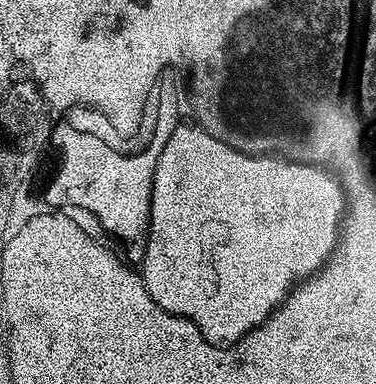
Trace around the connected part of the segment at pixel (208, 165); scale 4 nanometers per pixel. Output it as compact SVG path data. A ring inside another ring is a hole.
M185 124L180 134L168 142L164 158L160 158L160 182L156 182L156 202L152 202L152 246L148 246L148 266L144 266L144 274L148 274L148 290L152 290L152 294L156 294L156 302L164 302L168 310L180 310L180 314L196 318L212 342L228 342L228 338L244 334L248 326L256 326L256 322L268 314L268 306L272 306L272 302L288 290L288 282L296 282L300 274L308 274L308 270L312 270L312 262L324 254L324 246L328 246L328 242L332 242L332 234L336 234L336 214L340 214L336 182L332 182L332 178L324 178L320 170L308 170L308 166L284 166L284 162L268 162L268 158L264 158L264 162L256 162L256 158L240 158L240 154L224 150L224 142L207 134L203 126ZM176 154L180 154L180 174L168 174L168 166L176 170ZM168 186L172 186L172 194L164 194ZM176 222L180 222L180 250L176 250Z

